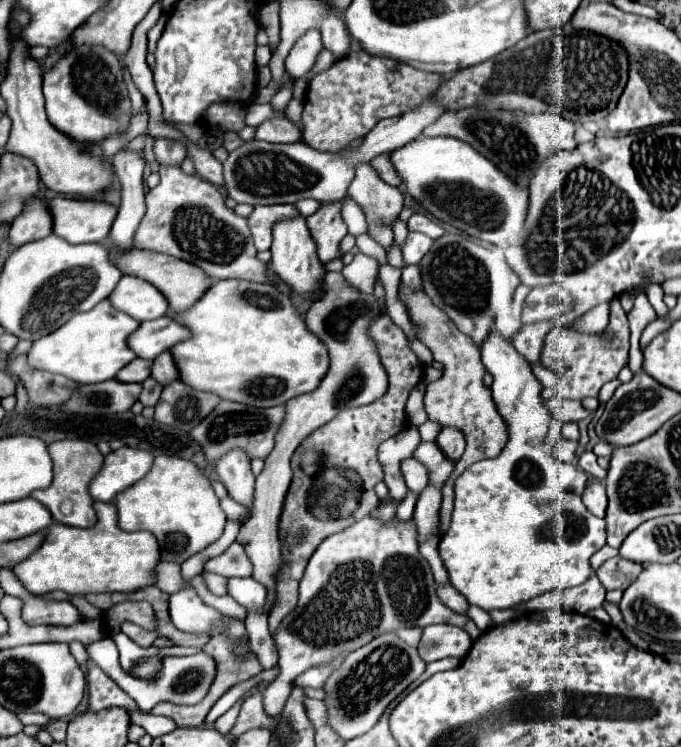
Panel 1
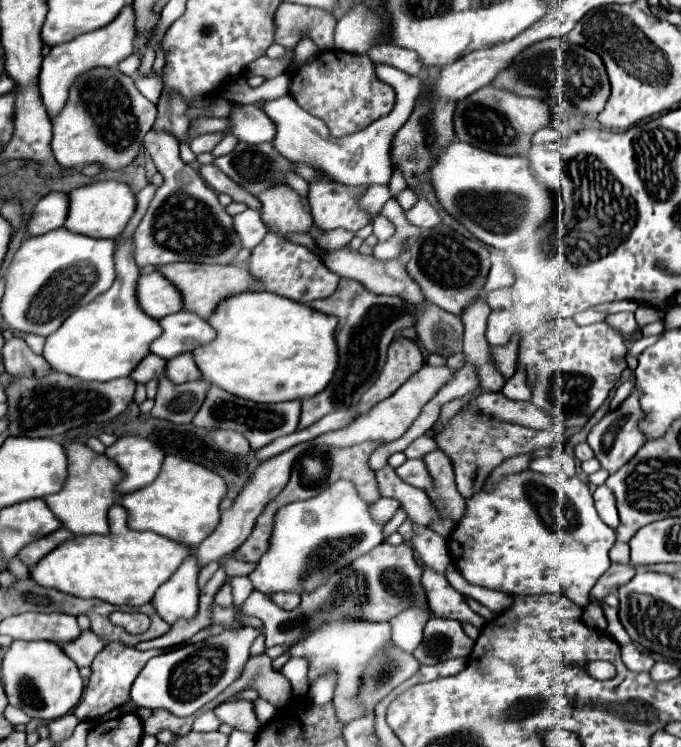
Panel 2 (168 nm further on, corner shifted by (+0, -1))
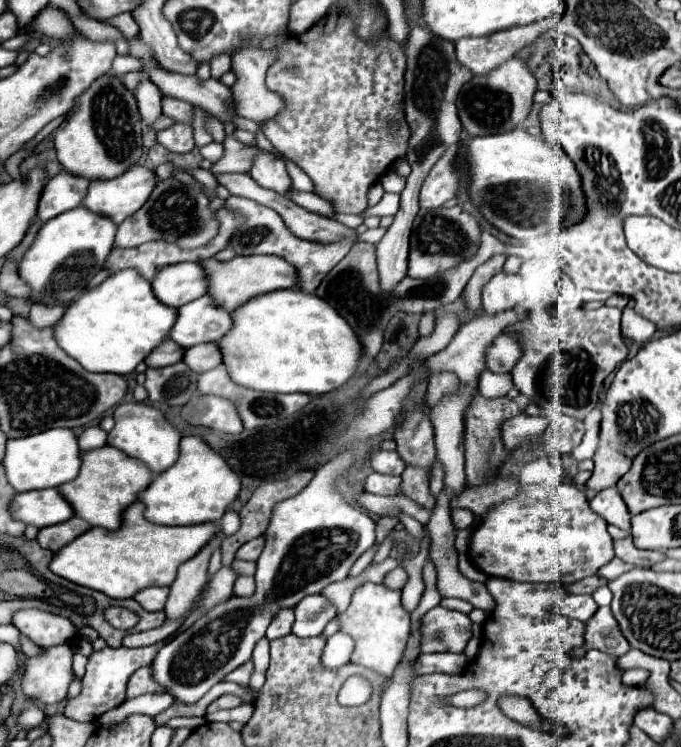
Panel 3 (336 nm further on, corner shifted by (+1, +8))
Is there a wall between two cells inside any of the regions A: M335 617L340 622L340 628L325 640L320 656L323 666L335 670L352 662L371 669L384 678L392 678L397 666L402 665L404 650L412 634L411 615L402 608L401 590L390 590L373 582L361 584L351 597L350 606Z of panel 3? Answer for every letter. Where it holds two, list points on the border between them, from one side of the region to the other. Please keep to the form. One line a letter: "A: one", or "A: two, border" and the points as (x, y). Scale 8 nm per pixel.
A: two, border (339, 631), (347, 634), (353, 641), (354, 645), (349, 658), (350, 661)

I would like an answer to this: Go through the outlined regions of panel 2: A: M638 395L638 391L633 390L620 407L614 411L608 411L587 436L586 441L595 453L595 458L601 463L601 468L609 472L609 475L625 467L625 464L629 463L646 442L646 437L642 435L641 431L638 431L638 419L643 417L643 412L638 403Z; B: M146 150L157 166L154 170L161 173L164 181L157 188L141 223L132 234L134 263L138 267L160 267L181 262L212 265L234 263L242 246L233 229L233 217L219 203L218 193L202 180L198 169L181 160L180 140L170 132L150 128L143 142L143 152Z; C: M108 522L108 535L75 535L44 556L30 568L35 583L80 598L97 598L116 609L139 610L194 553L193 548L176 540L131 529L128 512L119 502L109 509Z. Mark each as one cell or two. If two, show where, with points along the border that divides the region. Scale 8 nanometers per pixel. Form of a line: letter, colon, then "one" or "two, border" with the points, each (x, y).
A: one
B: one
C: one

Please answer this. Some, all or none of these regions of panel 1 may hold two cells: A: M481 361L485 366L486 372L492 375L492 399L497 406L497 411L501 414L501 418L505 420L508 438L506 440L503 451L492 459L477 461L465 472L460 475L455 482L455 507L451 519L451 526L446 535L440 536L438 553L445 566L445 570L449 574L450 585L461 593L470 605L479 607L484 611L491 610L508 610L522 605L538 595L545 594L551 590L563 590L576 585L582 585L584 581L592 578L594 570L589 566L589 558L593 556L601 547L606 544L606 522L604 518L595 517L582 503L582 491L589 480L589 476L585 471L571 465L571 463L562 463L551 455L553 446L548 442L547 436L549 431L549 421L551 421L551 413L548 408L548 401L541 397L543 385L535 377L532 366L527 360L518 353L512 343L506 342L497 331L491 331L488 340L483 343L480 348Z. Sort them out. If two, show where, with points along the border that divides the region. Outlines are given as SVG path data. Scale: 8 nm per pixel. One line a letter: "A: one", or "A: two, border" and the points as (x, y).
A: one

